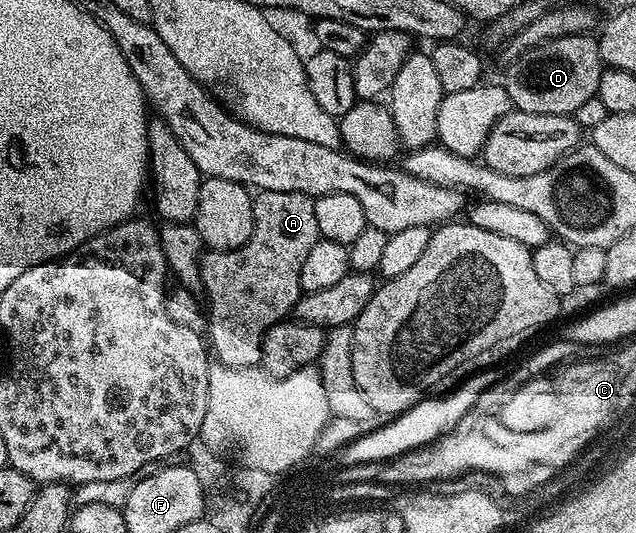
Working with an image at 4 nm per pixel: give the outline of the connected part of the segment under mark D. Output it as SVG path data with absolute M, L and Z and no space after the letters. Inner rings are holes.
M581 33L545 41L509 62L505 68L504 86L517 112L564 117L574 115L578 108L595 97L604 66L597 40Z

